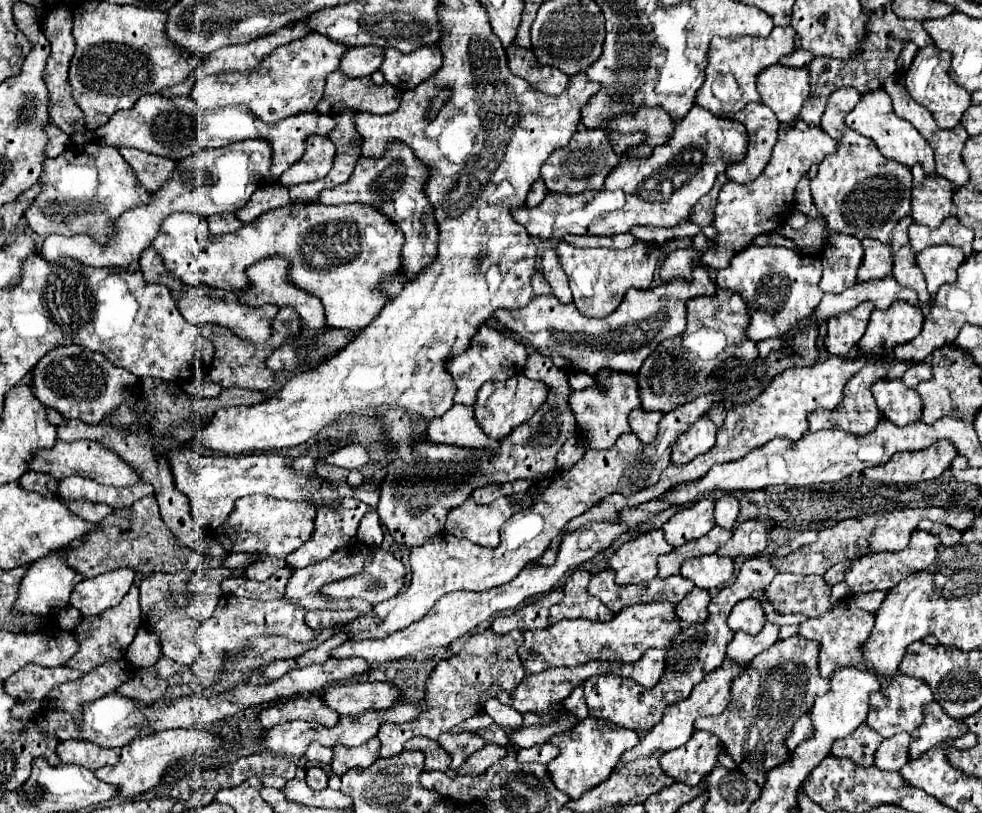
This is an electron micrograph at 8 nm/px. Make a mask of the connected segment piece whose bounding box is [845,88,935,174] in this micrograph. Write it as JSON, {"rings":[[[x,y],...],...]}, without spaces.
{"rings":[[[883,88],[879,90],[873,90],[873,92],[867,92],[861,96],[861,102],[855,106],[855,110],[845,118],[847,126],[853,128],[855,132],[871,138],[879,152],[883,156],[887,156],[889,160],[899,160],[901,164],[907,164],[907,166],[915,166],[915,164],[921,164],[923,170],[927,174],[933,174],[935,172],[935,162],[933,162],[933,148],[927,144],[927,140],[917,132],[917,128],[895,116],[893,112],[893,104],[891,104],[891,98],[887,96],[887,92]]]}

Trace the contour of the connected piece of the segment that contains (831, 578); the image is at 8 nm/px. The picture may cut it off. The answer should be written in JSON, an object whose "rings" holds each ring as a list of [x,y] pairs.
{"rings":[[[847,560],[847,562],[843,562],[843,564],[835,564],[835,568],[829,568],[829,570],[827,570],[827,576],[823,576],[823,578],[827,580],[827,584],[831,584],[831,586],[839,584],[839,582],[843,580],[843,572],[847,570],[849,564],[851,564],[851,560]]]}

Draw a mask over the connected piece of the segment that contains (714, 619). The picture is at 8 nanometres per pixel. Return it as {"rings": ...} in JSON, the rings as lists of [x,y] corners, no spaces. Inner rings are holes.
{"rings":[[[771,556],[747,558],[741,566],[741,572],[739,572],[735,584],[725,586],[713,594],[711,604],[709,604],[707,624],[691,624],[675,636],[671,650],[689,650],[689,652],[669,652],[667,668],[665,668],[663,676],[659,678],[659,684],[655,684],[653,688],[647,690],[639,684],[633,684],[633,680],[619,678],[619,676],[591,676],[583,684],[589,716],[609,720],[623,728],[631,728],[633,732],[637,732],[637,736],[641,740],[645,736],[645,732],[649,732],[655,724],[659,724],[659,720],[669,704],[685,700],[691,694],[691,688],[695,684],[699,684],[699,680],[703,680],[703,676],[707,676],[707,672],[713,672],[715,668],[719,668],[723,664],[725,646],[731,642],[731,636],[733,636],[733,630],[727,626],[727,616],[729,616],[731,608],[739,600],[749,598],[755,590],[765,590],[775,574],[777,572],[771,566]]]}

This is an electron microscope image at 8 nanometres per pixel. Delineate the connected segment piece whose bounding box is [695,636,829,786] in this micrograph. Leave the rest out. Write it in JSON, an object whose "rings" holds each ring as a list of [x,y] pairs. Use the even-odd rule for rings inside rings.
{"rings":[[[801,636],[777,640],[767,652],[755,656],[733,680],[731,702],[721,716],[695,720],[695,730],[717,734],[723,748],[739,764],[739,770],[759,786],[763,786],[765,772],[787,760],[789,750],[783,744],[785,734],[799,716],[811,710],[815,696],[821,696],[829,688],[829,682],[819,676],[817,652],[819,644],[815,640],[805,640]]]}

